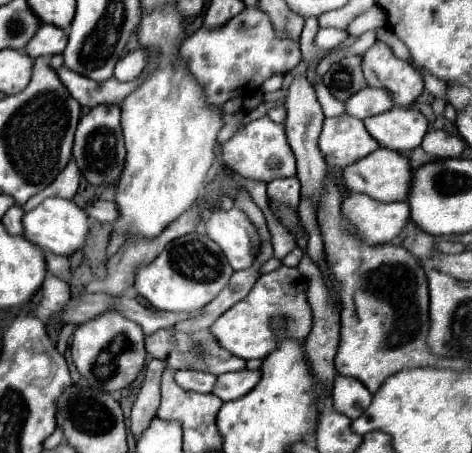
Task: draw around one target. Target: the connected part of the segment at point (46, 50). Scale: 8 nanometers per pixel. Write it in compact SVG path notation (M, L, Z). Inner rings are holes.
M40 24L34 40L30 40L26 44L26 54L30 58L38 58L38 56L54 56L54 54L62 54L68 42L68 34L66 30L52 26L52 24Z

